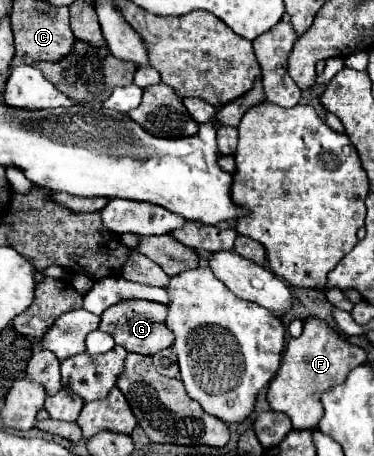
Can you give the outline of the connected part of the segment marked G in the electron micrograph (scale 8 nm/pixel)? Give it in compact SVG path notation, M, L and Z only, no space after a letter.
M125 300L125 302L113 304L101 314L99 330L113 334L115 342L123 346L127 352L139 352L139 354L151 356L173 344L173 332L165 326L165 316L167 316L165 304L147 302L147 300Z

